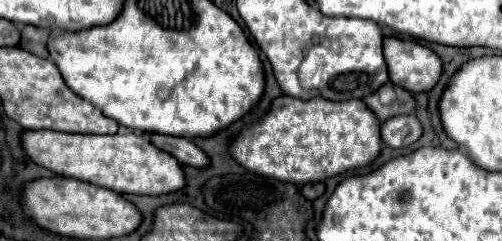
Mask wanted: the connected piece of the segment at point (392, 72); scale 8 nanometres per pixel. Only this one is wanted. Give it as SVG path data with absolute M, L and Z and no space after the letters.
M387 36L383 38L383 56L389 70L389 82L409 92L431 90L439 80L439 56L415 40Z

